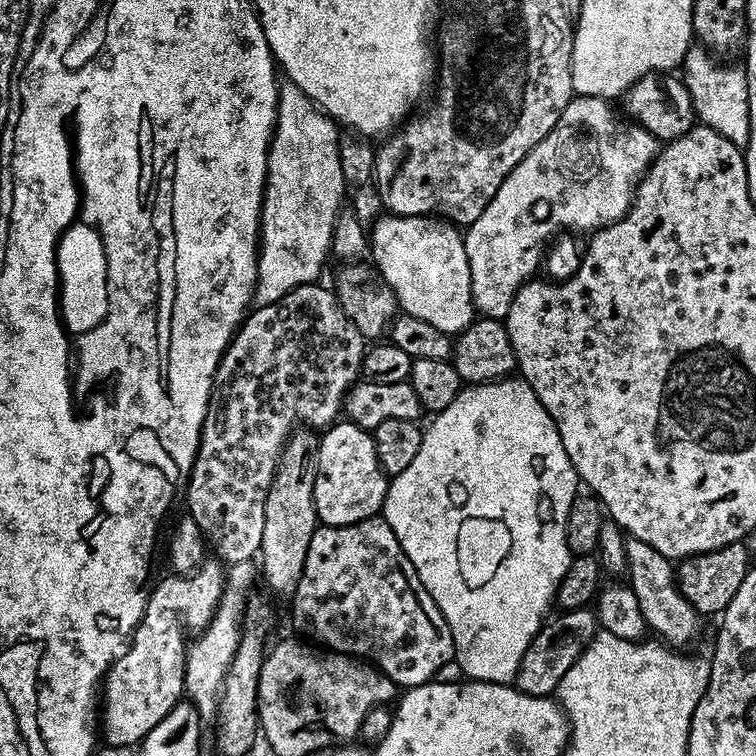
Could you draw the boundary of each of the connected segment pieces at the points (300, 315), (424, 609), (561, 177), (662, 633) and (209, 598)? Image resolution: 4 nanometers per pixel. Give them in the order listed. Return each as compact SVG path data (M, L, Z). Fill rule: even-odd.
M320 282L303 284L278 298L278 302L270 302L270 306L249 311L216 368L200 445L191 461L186 512L198 522L205 545L211 551L213 548L217 552L213 553L225 565L252 560L260 551L266 494L289 436L301 426L324 430L337 423L339 416L336 415L341 415L344 397L361 379L366 338L346 318L335 291L322 285Z
M382 518L359 520L357 524L337 528L317 527L314 538L310 538L302 578L290 600L293 622L302 631L309 632L313 641L343 656L355 656L371 662L404 690L429 683L439 668L453 663L456 655L450 626L446 618L442 618L438 602L430 598L430 590L422 586L422 578L418 578L414 562L406 558L394 530L390 530Z
M576 96L573 98L566 106L566 110L562 110L562 118L558 118L554 130L550 130L550 134L546 134L546 138L542 138L542 142L538 142L538 146L534 146L534 150L530 150L530 154L526 154L526 158L522 162L518 162L518 166L514 166L514 170L505 178L502 186L498 186L498 194L494 194L494 198L488 203L486 210L482 210L482 214L473 224L467 225L463 238L466 246L466 258L470 262L472 302L475 311L481 317L490 320L504 320L507 317L510 306L514 304L514 294L518 294L521 286L527 284L529 280L537 275L542 264L544 250L548 247L553 236L565 230L575 230L580 234L585 234L584 232L590 231L591 228L599 230L605 228L607 224L618 222L627 214L628 207L632 205L632 198L636 194L636 186L640 183L640 177L647 172L656 158L658 141L643 126L631 119L623 118L624 120L619 120L612 113L612 106L609 101L602 100L599 96Z
M628 538L625 539L624 545L628 559L626 580L638 598L638 606L642 606L642 618L646 618L649 629L669 646L684 646L680 644L690 643L700 632L702 617L694 606L690 606L690 602L686 602L680 587L676 585L673 561L658 554L654 546L646 546L646 542L641 540Z
M208 558L191 574L168 574L168 577L147 593L144 613L138 626L132 631L128 648L108 668L102 681L102 712L104 708L105 745L114 748L132 748L139 745L170 714L175 704L181 703L184 691L184 661L186 659L186 639L184 631L189 628L192 634L199 634L212 621L218 602L222 598L226 568L219 559Z

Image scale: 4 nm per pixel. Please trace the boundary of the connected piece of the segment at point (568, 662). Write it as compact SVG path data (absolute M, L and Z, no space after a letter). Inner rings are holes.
M591 607L569 608L559 613L557 620L549 619L526 650L516 671L515 687L531 696L552 696L557 686L566 678L566 670L578 662L584 647L596 636L598 621Z

